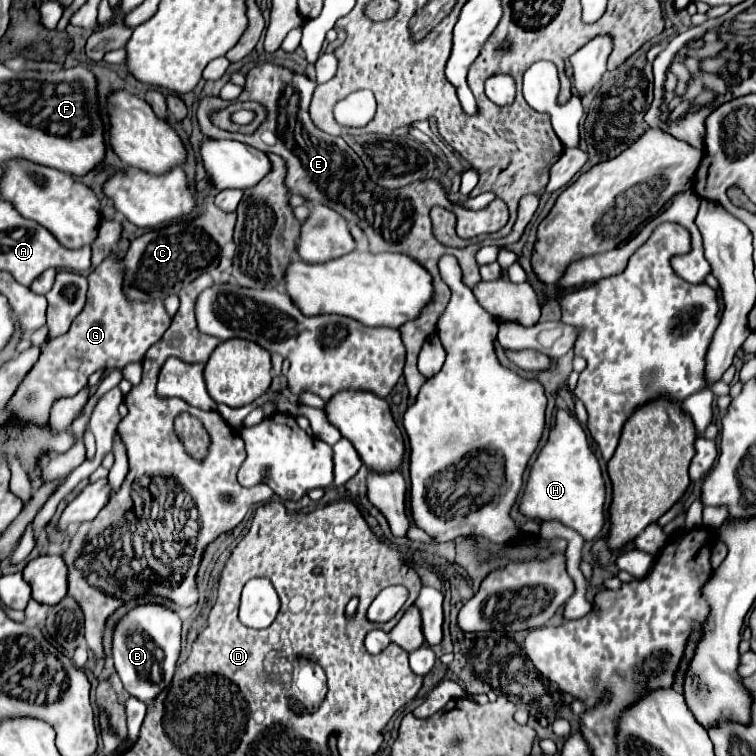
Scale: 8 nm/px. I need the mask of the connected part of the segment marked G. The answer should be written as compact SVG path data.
M110 252L106 260L90 272L86 308L76 316L70 332L42 344L38 362L26 376L26 382L22 382L22 388L14 394L14 400L10 400L16 424L22 426L22 420L46 424L54 400L80 392L86 386L88 376L100 368L122 370L130 362L142 362L142 356L162 338L168 326L170 316L164 310L162 300L140 302L126 298L122 260L116 252Z

